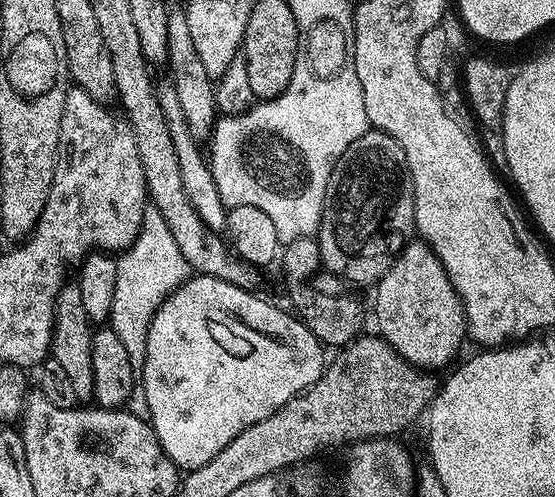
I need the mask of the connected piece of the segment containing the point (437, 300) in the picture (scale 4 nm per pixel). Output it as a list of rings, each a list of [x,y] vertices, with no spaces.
[[[422,241],[408,242],[403,250],[395,256],[395,259],[392,261],[391,267],[388,271],[381,276],[377,283],[375,283],[373,292],[375,292],[375,323],[379,326],[379,328],[377,328],[378,334],[389,346],[392,347],[394,351],[396,351],[397,354],[401,357],[405,357],[405,361],[409,361],[415,367],[422,367],[425,371],[435,373],[438,372],[438,367],[445,366],[446,363],[458,353],[459,346],[462,345],[463,339],[465,340],[465,336],[467,335],[467,318],[463,312],[463,302],[457,293],[457,289],[453,289],[453,285],[449,281],[449,277],[441,265],[441,261],[437,257],[437,253],[433,253],[433,249],[428,243],[424,243]]]

